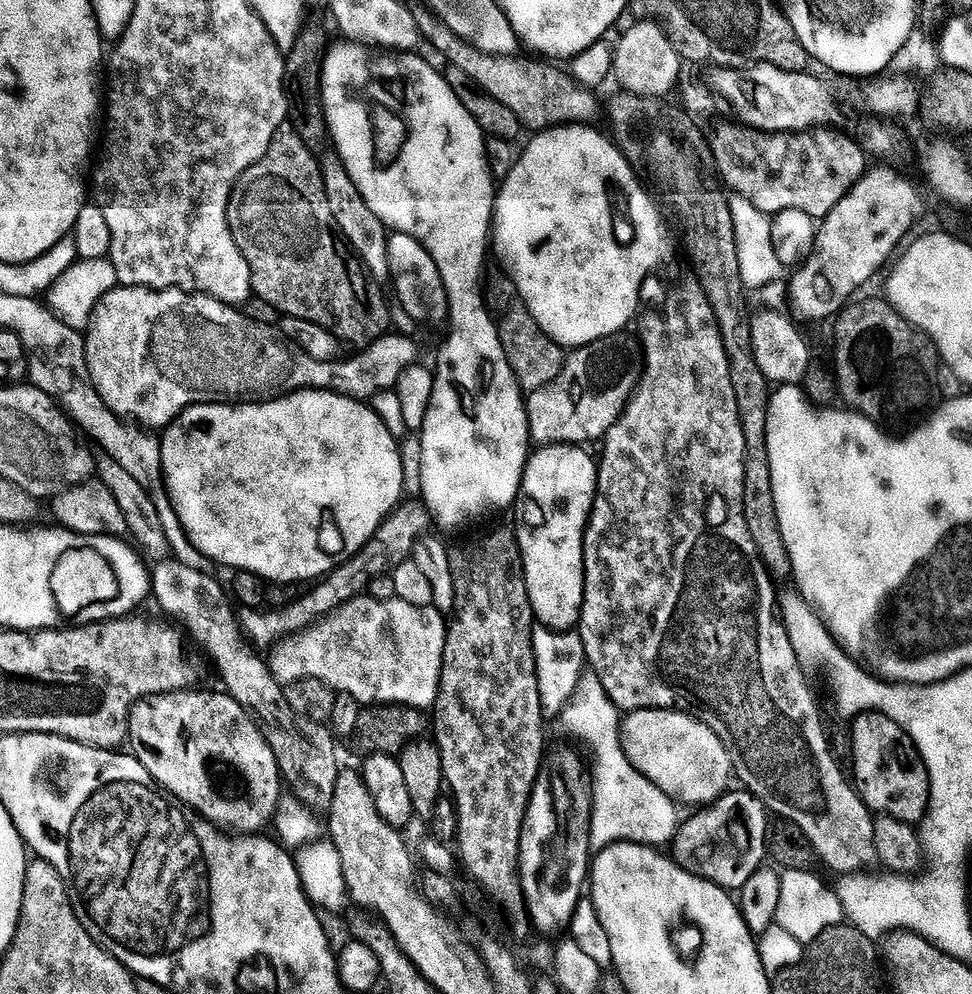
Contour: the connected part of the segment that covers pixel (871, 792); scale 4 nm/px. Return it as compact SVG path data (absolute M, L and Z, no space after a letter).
M876 711L860 712L850 725L852 725L852 770L850 768L850 776L854 781L854 788L858 796L860 792L861 798L864 799L865 806L863 805L863 807L865 809L873 808L873 813L881 816L892 816L903 824L919 825L923 821L924 813L928 810L929 789L925 777L919 771L916 773L912 769L911 762L908 761L908 752L904 749L906 735L903 729L899 728L890 717Z

